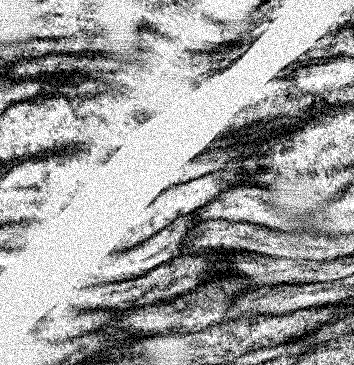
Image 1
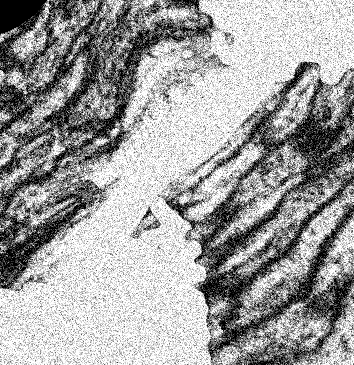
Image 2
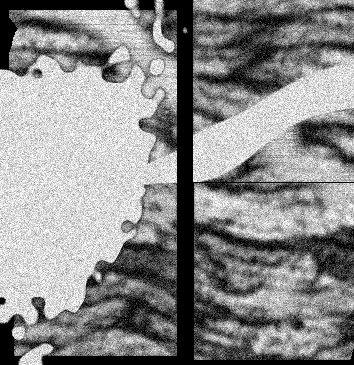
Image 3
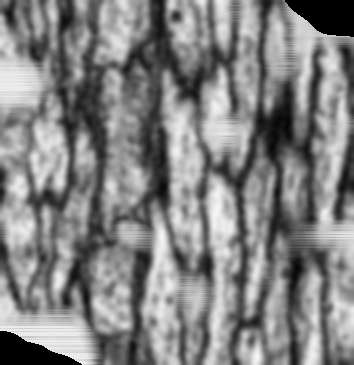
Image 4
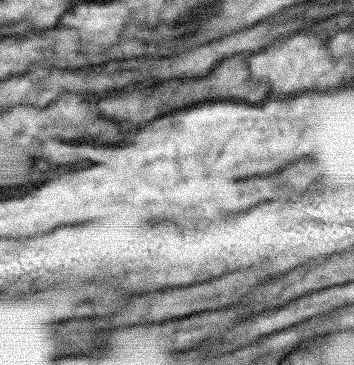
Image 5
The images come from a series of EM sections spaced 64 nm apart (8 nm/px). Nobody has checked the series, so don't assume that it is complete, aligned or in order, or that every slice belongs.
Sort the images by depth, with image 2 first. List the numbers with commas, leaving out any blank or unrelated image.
2, 5, 3, 1, 4

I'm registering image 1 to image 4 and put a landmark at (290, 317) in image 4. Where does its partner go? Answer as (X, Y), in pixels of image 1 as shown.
(90, 332)

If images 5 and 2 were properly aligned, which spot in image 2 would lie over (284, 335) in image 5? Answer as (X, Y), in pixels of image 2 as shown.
(324, 269)

